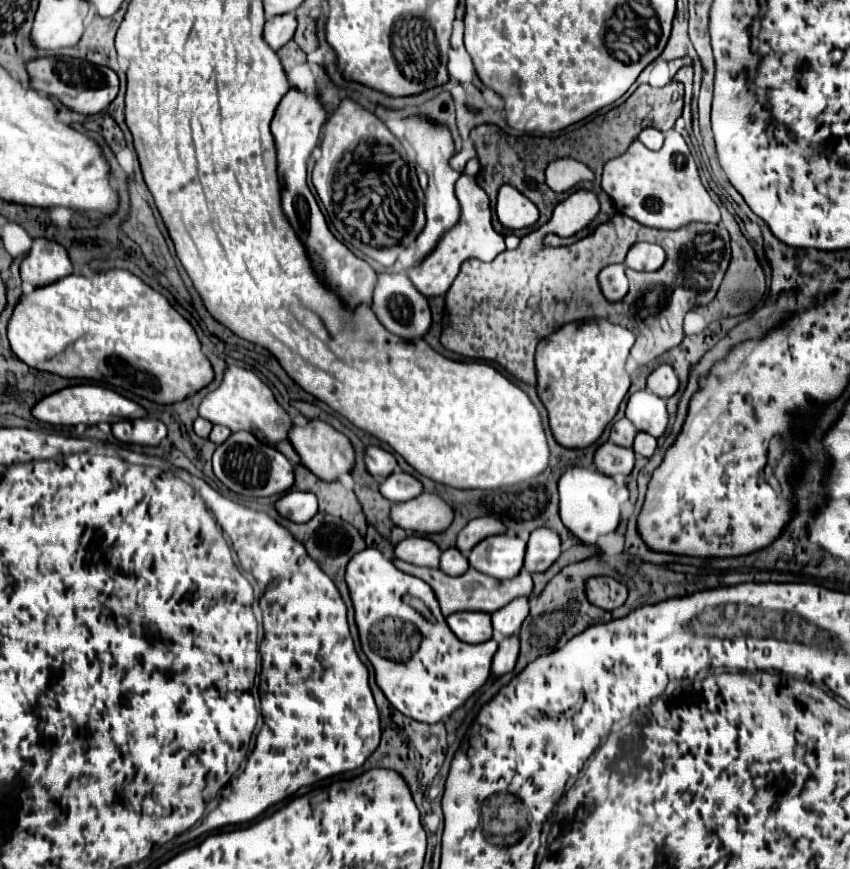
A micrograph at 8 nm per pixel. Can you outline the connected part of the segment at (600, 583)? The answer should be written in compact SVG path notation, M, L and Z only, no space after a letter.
M593 577L587 581L587 597L593 605L613 611L627 599L627 589L611 577Z

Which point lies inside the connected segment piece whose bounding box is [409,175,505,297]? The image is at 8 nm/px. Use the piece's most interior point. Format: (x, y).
(474, 236)

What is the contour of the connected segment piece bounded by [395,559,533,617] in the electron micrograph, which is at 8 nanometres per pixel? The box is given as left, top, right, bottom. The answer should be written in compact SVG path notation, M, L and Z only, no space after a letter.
M395 559L395 565L397 565L397 569L405 571L409 575L415 575L415 577L419 577L425 583L431 585L431 589L435 591L435 595L439 599L439 605L441 605L441 611L443 611L445 617L451 615L451 613L455 613L455 611L485 611L485 613L495 613L497 609L505 607L509 601L513 601L517 597L529 597L531 591L533 591L531 575L525 569L517 577L513 577L513 579L499 581L499 579L493 579L489 575L479 573L477 569L467 569L463 575L451 577L451 575L441 573L439 569L433 569L433 567L417 567L417 565L399 561L399 559Z

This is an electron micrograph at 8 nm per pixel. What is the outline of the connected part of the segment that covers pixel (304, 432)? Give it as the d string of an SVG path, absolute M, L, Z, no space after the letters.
M309 419L307 425L293 425L289 429L289 441L291 441L293 449L297 451L297 455L301 457L301 463L321 479L333 481L341 473L349 473L353 467L355 455L353 455L353 447L351 447L349 439L325 421Z

